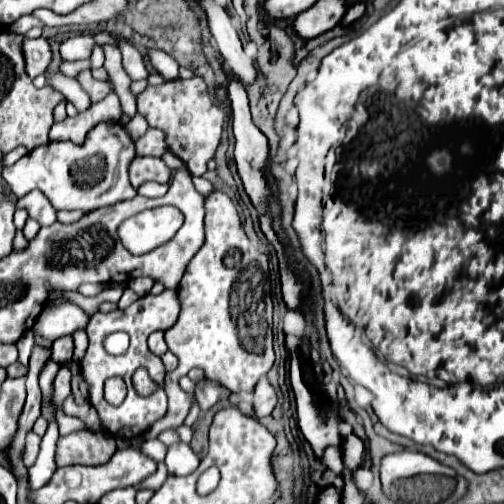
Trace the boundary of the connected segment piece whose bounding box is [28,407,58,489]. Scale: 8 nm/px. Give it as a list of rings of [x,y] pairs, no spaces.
[[[42,407],[42,415],[48,419],[48,431],[42,437],[42,449],[40,455],[36,459],[36,463],[28,469],[28,477],[30,477],[30,489],[40,489],[48,483],[48,479],[52,477],[54,469],[56,469],[56,443],[58,443],[58,427],[54,423],[54,419],[50,419],[50,407]]]

